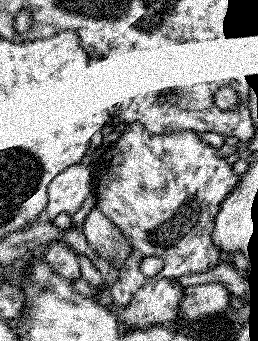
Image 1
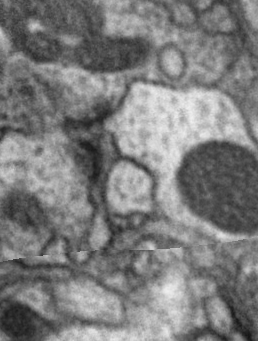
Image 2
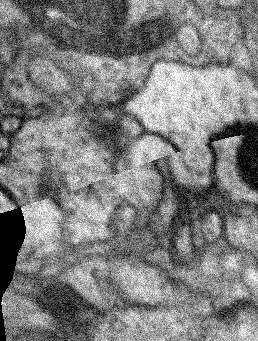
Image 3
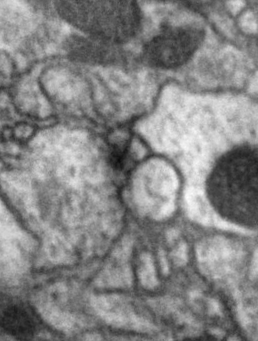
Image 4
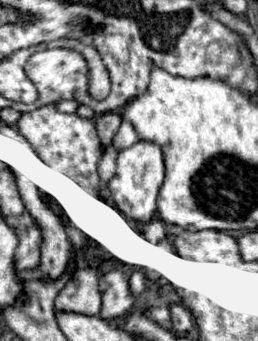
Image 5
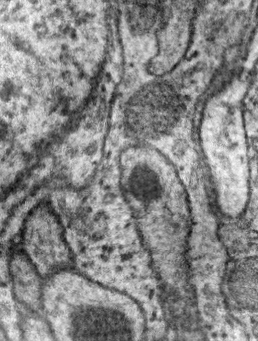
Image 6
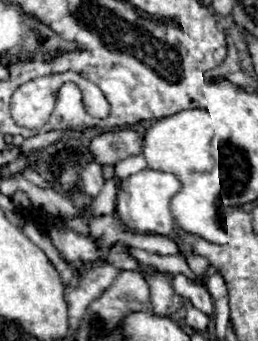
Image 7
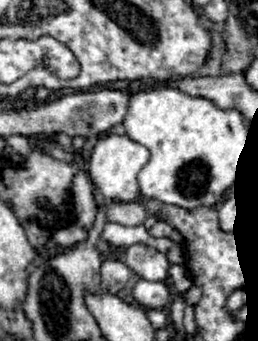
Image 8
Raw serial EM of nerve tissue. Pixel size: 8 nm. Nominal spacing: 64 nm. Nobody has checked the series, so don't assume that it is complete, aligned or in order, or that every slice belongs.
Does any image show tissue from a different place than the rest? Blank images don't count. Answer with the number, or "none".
6

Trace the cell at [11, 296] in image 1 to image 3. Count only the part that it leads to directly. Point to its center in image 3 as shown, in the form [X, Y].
[232, 263]

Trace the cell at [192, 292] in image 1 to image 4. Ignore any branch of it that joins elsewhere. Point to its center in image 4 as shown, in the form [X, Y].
[57, 304]

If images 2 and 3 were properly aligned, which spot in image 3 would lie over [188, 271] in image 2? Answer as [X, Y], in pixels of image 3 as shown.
[225, 247]

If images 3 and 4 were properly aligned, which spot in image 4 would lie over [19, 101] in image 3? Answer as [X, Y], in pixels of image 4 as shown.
[33, 110]

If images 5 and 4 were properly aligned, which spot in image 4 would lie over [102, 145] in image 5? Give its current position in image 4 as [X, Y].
[113, 158]

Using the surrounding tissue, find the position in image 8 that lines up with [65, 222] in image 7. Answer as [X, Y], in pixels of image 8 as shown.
[29, 178]

